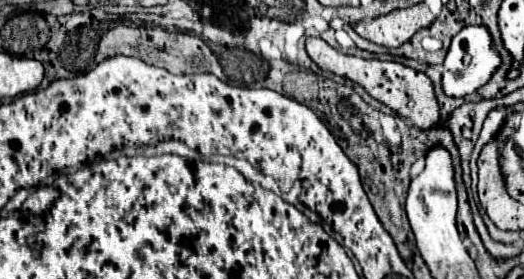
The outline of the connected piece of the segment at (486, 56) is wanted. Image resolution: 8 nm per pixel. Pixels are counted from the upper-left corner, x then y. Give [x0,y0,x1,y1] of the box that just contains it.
[442,25,500,97]

